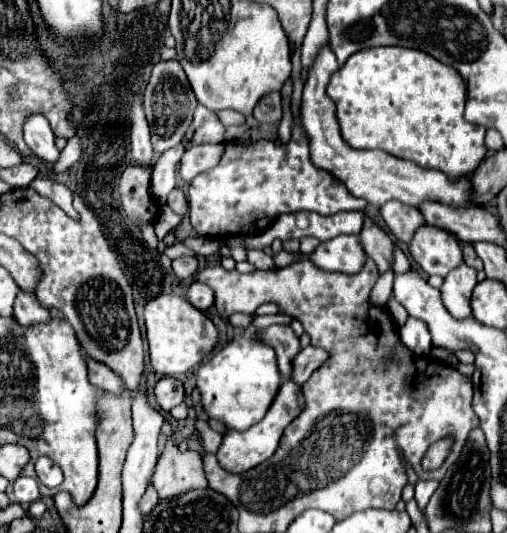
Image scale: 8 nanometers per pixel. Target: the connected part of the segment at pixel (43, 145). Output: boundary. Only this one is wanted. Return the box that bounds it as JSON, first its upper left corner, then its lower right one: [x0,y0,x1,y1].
[24,114,60,164]

